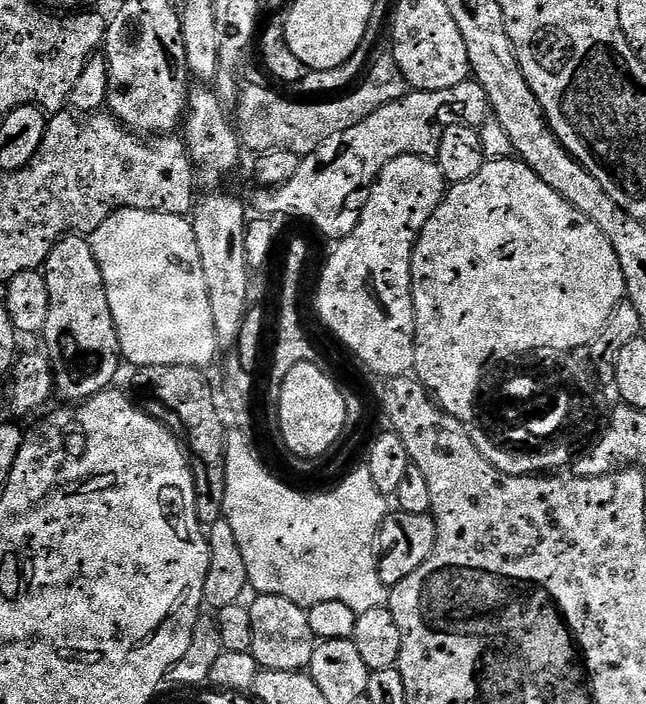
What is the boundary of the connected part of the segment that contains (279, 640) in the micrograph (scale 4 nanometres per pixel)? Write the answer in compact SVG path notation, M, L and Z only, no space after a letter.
M281 596L255 597L256 601L247 605L254 635L250 646L252 657L258 661L265 672L286 670L287 672L305 671L317 646L316 635L310 630L310 618L299 604Z

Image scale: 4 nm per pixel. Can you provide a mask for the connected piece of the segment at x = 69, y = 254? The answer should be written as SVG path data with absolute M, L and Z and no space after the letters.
M69 234L51 248L42 271L46 278L47 294L50 305L46 314L46 326L42 339L46 344L45 353L52 361L56 374L55 395L68 404L77 404L94 397L99 392L107 391L113 384L116 372L123 363L121 344L118 342L117 328L114 326L110 311L109 298L106 295L105 282L102 281L101 268L94 258L91 241L80 234Z

